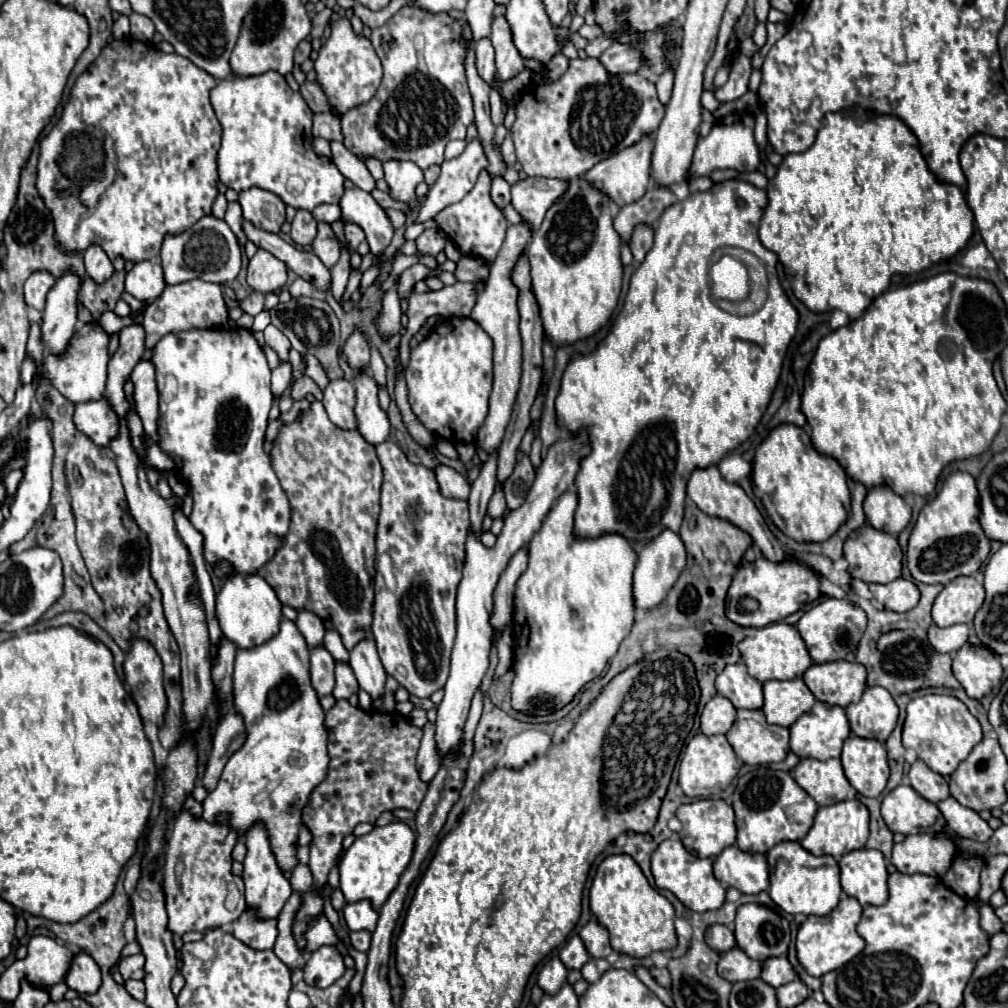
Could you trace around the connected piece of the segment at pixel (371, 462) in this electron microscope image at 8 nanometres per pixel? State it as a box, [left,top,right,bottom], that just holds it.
[259,400,383,650]

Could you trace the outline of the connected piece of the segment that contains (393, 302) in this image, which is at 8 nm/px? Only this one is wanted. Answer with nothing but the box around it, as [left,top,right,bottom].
[377,290,401,336]

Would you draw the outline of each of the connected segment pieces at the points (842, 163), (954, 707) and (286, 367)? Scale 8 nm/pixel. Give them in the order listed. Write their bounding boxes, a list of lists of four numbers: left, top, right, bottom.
[[759,108,973,318],[903,694,983,776],[271,364,291,398]]

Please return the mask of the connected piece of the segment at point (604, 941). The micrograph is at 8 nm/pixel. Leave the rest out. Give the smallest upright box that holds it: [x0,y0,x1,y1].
[579,920,613,958]

